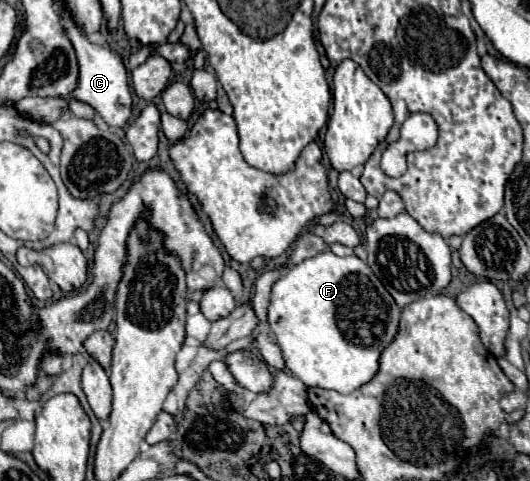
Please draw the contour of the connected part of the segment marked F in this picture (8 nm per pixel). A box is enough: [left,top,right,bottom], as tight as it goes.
[267,250,401,394]

